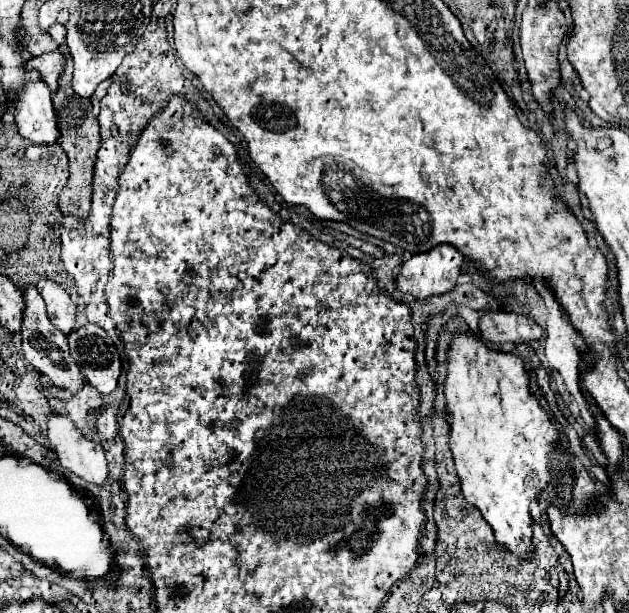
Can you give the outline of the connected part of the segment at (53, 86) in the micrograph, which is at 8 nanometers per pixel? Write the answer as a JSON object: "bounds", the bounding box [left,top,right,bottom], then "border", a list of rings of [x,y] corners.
{"bounds":[27,51,65,93],"border":[[[53,51],[53,53],[45,53],[45,55],[39,55],[39,57],[31,57],[27,61],[27,69],[35,69],[41,77],[41,81],[47,83],[47,87],[55,93],[57,91],[57,79],[61,75],[65,67],[65,57],[59,53],[59,51]]]}

